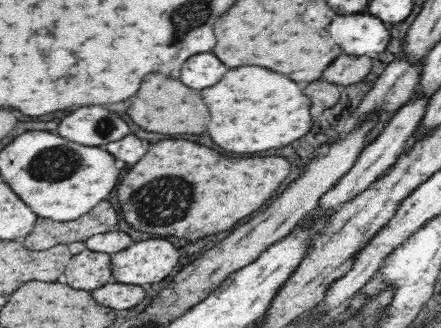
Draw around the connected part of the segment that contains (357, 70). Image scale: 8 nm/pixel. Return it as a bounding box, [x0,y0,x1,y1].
[324,55,373,86]

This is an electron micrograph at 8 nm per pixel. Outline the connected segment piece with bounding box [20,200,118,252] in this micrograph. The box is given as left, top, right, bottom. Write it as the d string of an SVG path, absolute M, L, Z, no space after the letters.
M104 200L84 214L84 216L68 222L56 222L48 218L36 221L32 232L20 243L24 248L38 252L71 242L86 242L95 234L106 234L118 230L118 218L112 205Z

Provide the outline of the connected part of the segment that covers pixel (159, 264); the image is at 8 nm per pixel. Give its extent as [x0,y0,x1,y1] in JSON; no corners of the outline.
[110,240,178,284]

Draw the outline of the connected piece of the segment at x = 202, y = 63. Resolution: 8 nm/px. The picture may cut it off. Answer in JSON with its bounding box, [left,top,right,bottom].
[180,54,228,90]

